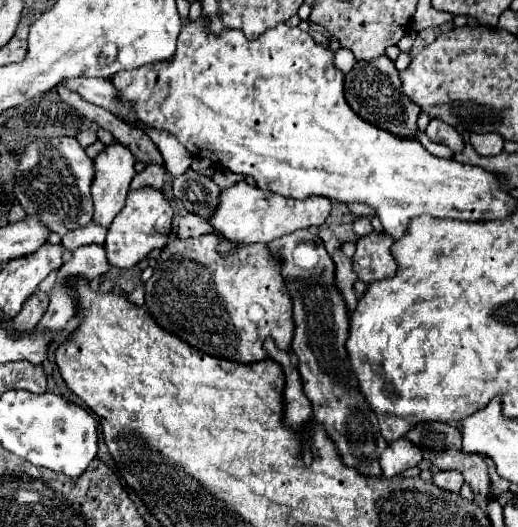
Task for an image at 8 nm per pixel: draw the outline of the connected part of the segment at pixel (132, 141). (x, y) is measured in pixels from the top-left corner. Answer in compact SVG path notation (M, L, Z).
M57 85L57 91L59 91L61 99L63 99L67 105L75 107L77 111L83 111L83 115L85 115L89 121L93 121L93 123L97 123L99 127L107 129L107 131L115 137L115 141L119 141L121 145L125 145L125 147L135 155L137 161L163 165L163 157L161 157L159 149L155 147L155 143L153 143L141 129L131 127L129 123L121 121L121 119L115 117L113 113L105 111L103 107L97 107L97 105L93 105L93 103L87 103L83 97L79 97L79 93L69 91L69 89L65 89L63 85Z

